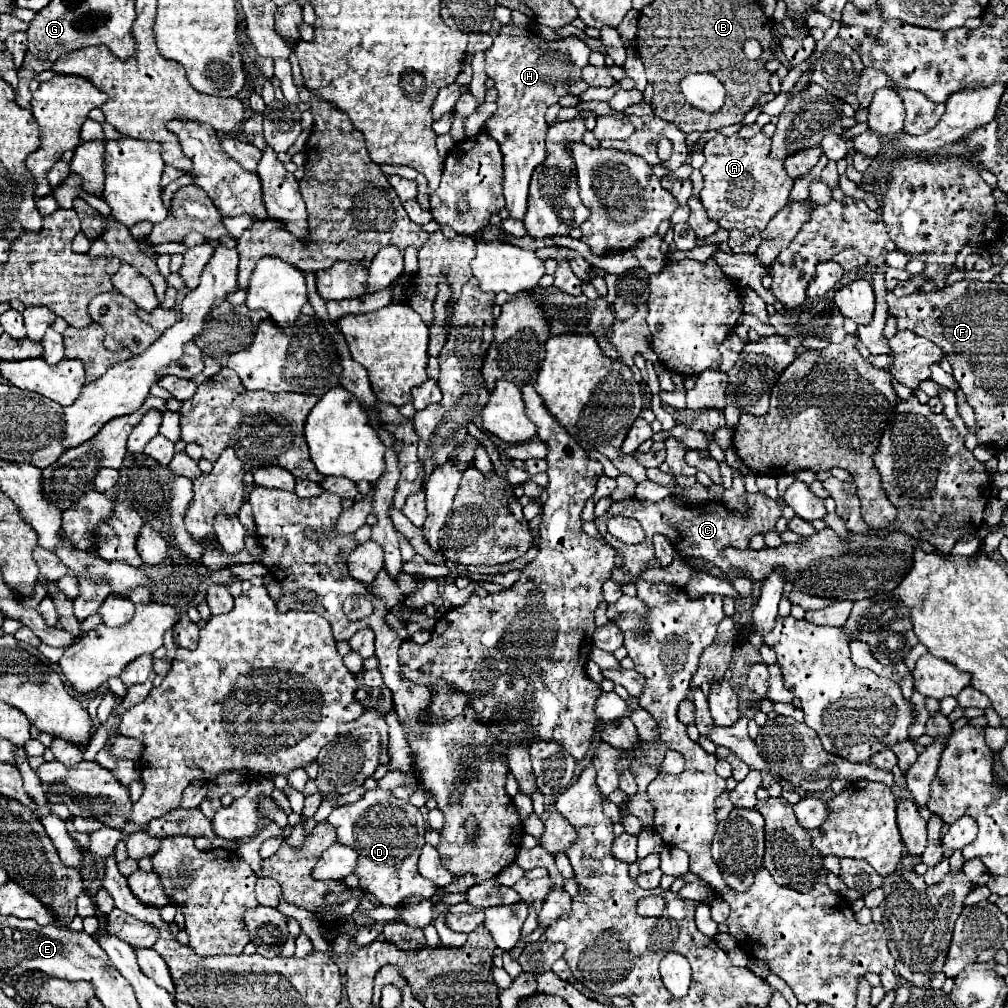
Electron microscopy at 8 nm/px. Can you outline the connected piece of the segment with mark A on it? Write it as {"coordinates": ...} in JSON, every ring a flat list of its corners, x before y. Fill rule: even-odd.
{"coordinates":[[716,134,704,144,706,164,702,166,704,188,700,200,708,212,708,218,718,222,722,230,746,230,750,226,764,230,768,220,784,208,794,180,784,172,784,164,768,158,770,136,756,134,752,138,740,138,738,134,724,138],[736,196,748,196,748,200,736,200]]}

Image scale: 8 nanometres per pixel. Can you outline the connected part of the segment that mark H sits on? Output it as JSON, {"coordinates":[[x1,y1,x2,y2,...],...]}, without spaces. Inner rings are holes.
{"coordinates":[[514,24,502,26,498,36,494,38,494,44,486,50,486,74,496,82,498,90,498,110,496,114,486,122,486,132,500,144,500,152,504,156,504,198,506,198,506,208,510,210,510,216,516,220,524,218,526,206,528,206,528,184,534,168,544,162,546,158,546,148,544,148,544,136,548,132,546,124,546,110,556,104,562,96,568,94,568,86,576,80,580,80,582,68,588,64,590,48,578,40,576,36,568,36,564,40,548,42,538,38,536,34,530,34,528,30,520,30]]}

